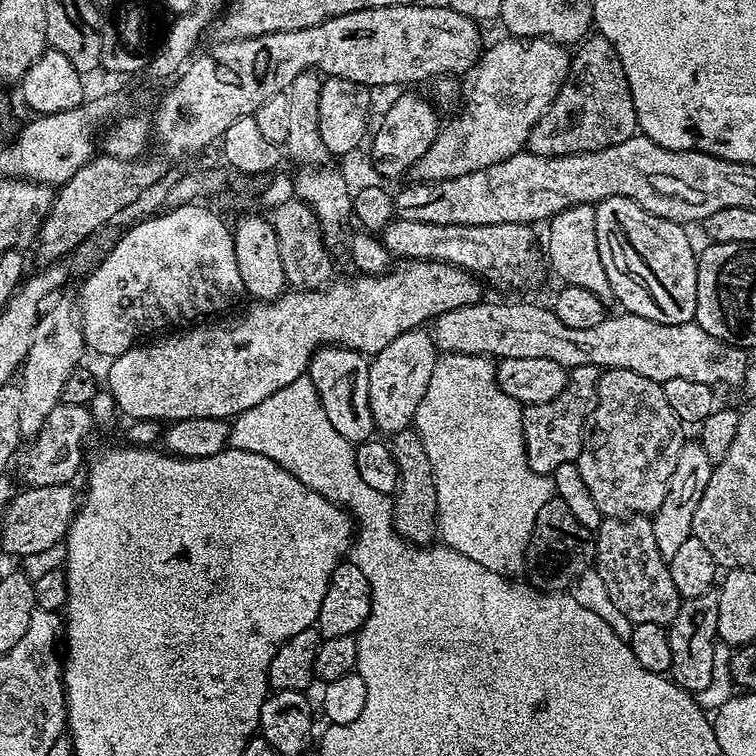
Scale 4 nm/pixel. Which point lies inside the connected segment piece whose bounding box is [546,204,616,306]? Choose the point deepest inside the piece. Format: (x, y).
(572, 249)

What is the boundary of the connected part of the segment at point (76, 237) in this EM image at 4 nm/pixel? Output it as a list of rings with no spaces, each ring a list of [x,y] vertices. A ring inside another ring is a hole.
[[[107,154],[93,155],[85,162],[70,179],[59,185],[52,201],[52,209],[40,228],[38,243],[34,252],[44,259],[44,262],[56,262],[64,255],[73,253],[76,248],[89,239],[99,228],[104,228],[123,208],[128,208],[140,192],[152,188],[156,180],[164,176],[164,168],[152,160],[135,158],[123,160]]]

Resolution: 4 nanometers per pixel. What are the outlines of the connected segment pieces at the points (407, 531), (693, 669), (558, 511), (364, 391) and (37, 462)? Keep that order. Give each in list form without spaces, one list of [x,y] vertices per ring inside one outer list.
[[[407,427],[400,432],[391,433],[390,447],[394,454],[394,462],[400,471],[392,506],[392,521],[396,532],[402,539],[417,546],[431,545],[438,536],[436,530],[438,490],[434,486],[430,458],[426,458],[426,446],[422,446],[422,438],[416,431]]]
[[[713,590],[706,594],[698,594],[698,598],[690,598],[681,603],[678,614],[667,625],[668,641],[670,642],[670,678],[679,688],[693,694],[701,694],[712,684],[712,675],[716,672],[716,644],[718,645],[718,598],[719,591]]]
[[[555,498],[546,502],[546,506],[542,506],[542,510],[538,510],[538,518],[534,522],[534,530],[532,531],[531,546],[524,551],[524,559],[529,565],[541,564],[548,572],[530,573],[531,571],[529,571],[526,576],[527,583],[542,592],[563,592],[571,589],[579,576],[593,567],[596,558],[593,540],[593,533],[588,532],[586,526],[582,526],[582,522],[578,522],[578,518],[574,518],[574,514],[570,514],[566,502]]]
[[[325,346],[312,356],[308,363],[306,375],[314,382],[314,390],[318,390],[322,410],[326,410],[326,418],[330,418],[330,426],[342,434],[354,446],[374,436],[374,425],[370,414],[370,378],[368,377],[369,361],[353,348]]]
[[[56,404],[54,410],[50,410],[42,430],[38,430],[36,437],[29,443],[32,445],[19,453],[18,464],[20,460],[20,476],[25,480],[23,483],[29,488],[72,484],[80,463],[81,468],[85,463],[84,443],[87,442],[92,427],[94,427],[92,414],[85,405]]]

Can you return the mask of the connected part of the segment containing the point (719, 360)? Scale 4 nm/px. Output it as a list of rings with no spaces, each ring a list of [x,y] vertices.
[[[467,304],[435,317],[431,321],[430,331],[437,349],[441,353],[461,352],[471,356],[487,356],[497,361],[506,358],[550,358],[569,370],[578,366],[598,366],[601,370],[621,368],[664,383],[670,378],[686,378],[690,382],[706,382],[713,386],[719,384],[743,385],[748,369],[749,353],[734,344],[727,344],[702,330],[695,322],[690,324],[663,324],[650,322],[650,318],[638,318],[633,312],[624,312],[620,316],[605,315],[598,326],[587,330],[573,330],[558,322],[551,307],[540,304]]]

